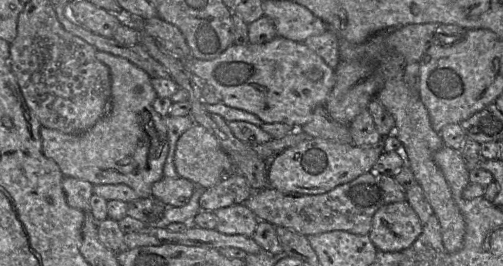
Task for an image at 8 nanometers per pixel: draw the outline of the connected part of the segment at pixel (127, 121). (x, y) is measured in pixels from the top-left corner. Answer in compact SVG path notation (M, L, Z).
M97 51L96 57L109 68L111 75L111 97L107 113L82 133L68 134L42 126L40 129L42 151L59 166L64 176L82 179L93 185L124 184L132 188L139 199L151 197L152 185L165 177L163 169L169 154L164 117L152 106L154 100L158 98L151 84L152 78L125 58L101 51Z

